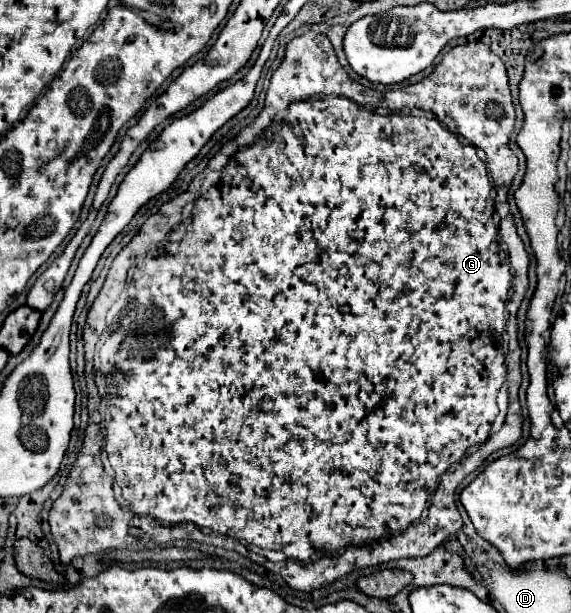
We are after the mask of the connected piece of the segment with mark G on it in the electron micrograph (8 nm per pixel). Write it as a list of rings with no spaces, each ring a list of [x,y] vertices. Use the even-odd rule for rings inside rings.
[[[306,31],[304,35],[294,37],[294,39],[286,45],[286,57],[284,57],[282,65],[274,71],[272,81],[270,81],[270,89],[268,89],[268,93],[266,93],[266,105],[264,105],[266,117],[274,117],[278,111],[284,111],[286,107],[288,107],[286,117],[284,117],[280,123],[274,121],[270,127],[266,127],[266,131],[262,131],[262,135],[258,135],[258,143],[252,143],[250,147],[242,147],[242,151],[238,151],[238,155],[234,155],[234,159],[230,159],[230,163],[226,163],[226,167],[222,167],[222,171],[214,171],[214,173],[210,175],[210,179],[214,179],[214,181],[204,181],[202,191],[200,191],[198,199],[194,201],[194,207],[192,207],[190,217],[182,219],[182,223],[178,223],[178,225],[174,227],[176,213],[180,211],[180,209],[176,209],[178,201],[176,201],[176,197],[174,197],[172,201],[164,203],[158,213],[154,213],[154,215],[150,215],[150,217],[146,219],[146,223],[144,223],[142,229],[140,229],[140,241],[138,241],[138,235],[136,235],[136,237],[124,247],[124,251],[120,251],[120,255],[114,259],[114,263],[112,263],[112,267],[110,267],[110,271],[108,271],[108,277],[106,277],[106,281],[104,281],[104,285],[102,285],[102,289],[100,289],[100,293],[98,293],[98,297],[94,299],[94,303],[92,303],[92,307],[90,307],[90,311],[88,311],[88,319],[86,319],[86,323],[84,323],[82,337],[84,349],[86,349],[86,369],[84,369],[84,375],[86,375],[86,381],[88,381],[88,411],[90,411],[90,419],[88,419],[88,427],[86,427],[86,431],[84,431],[84,443],[82,443],[82,449],[80,449],[80,453],[78,453],[78,459],[72,463],[72,469],[70,469],[70,473],[68,473],[64,491],[62,491],[62,495],[54,501],[54,505],[52,505],[52,509],[50,509],[50,517],[48,517],[50,531],[52,531],[52,537],[54,537],[54,543],[58,545],[58,553],[60,553],[62,565],[68,565],[74,557],[84,557],[84,555],[98,553],[98,551],[108,551],[108,549],[122,549],[122,547],[126,547],[126,533],[130,533],[128,511],[114,499],[112,477],[108,477],[106,471],[104,471],[104,465],[102,465],[102,459],[100,459],[102,437],[104,437],[104,451],[108,453],[108,461],[110,461],[110,465],[112,465],[112,469],[114,469],[114,473],[116,473],[114,479],[120,483],[120,487],[122,487],[122,497],[128,501],[130,509],[132,509],[136,515],[150,515],[150,517],[158,519],[160,523],[164,523],[164,525],[166,525],[166,533],[170,533],[170,543],[176,541],[176,539],[184,539],[184,523],[180,523],[180,521],[188,521],[188,523],[194,523],[194,525],[198,525],[198,527],[208,527],[208,529],[212,529],[212,531],[216,531],[216,533],[220,533],[220,535],[230,535],[230,537],[234,537],[234,539],[246,539],[246,543],[254,543],[256,547],[260,547],[260,549],[258,549],[258,563],[266,563],[266,567],[270,567],[270,587],[276,585],[276,571],[278,571],[278,595],[280,595],[280,577],[282,577],[282,585],[288,585],[288,587],[292,587],[294,591],[310,593],[312,589],[324,587],[324,585],[328,585],[328,583],[332,583],[332,581],[336,581],[336,579],[348,575],[348,573],[350,573],[352,569],[356,569],[356,567],[376,565],[376,563],[368,563],[368,561],[384,561],[384,557],[380,559],[380,551],[386,549],[382,537],[390,537],[390,535],[394,535],[394,533],[400,533],[400,531],[404,531],[412,521],[420,519],[424,507],[428,505],[430,495],[434,493],[434,489],[436,489],[438,483],[440,483],[440,477],[442,477],[452,465],[456,465],[456,463],[466,455],[466,451],[468,451],[470,447],[474,447],[474,445],[480,447],[480,445],[488,439],[488,435],[490,435],[490,427],[492,427],[492,423],[494,423],[494,419],[496,419],[496,415],[498,415],[496,395],[498,395],[498,389],[502,387],[502,383],[504,383],[504,379],[506,379],[504,351],[502,351],[502,335],[504,335],[504,325],[506,325],[506,317],[504,317],[506,311],[508,311],[508,315],[510,315],[508,325],[506,325],[506,331],[508,331],[508,335],[510,335],[510,349],[508,349],[508,355],[506,355],[506,365],[510,367],[510,379],[508,379],[508,383],[510,383],[510,389],[508,389],[508,391],[510,391],[510,407],[508,407],[506,423],[504,423],[504,427],[502,427],[498,433],[490,435],[490,439],[488,439],[474,455],[464,457],[458,471],[474,471],[490,453],[494,453],[494,451],[498,451],[498,449],[504,449],[504,447],[508,447],[508,445],[514,445],[514,443],[520,439],[520,435],[522,435],[522,415],[520,415],[520,403],[518,403],[518,387],[520,387],[520,345],[518,345],[516,313],[518,313],[520,303],[522,303],[522,299],[524,299],[524,295],[526,295],[526,289],[528,289],[530,257],[528,257],[528,253],[526,253],[526,249],[524,249],[522,239],[520,239],[518,233],[516,233],[514,219],[512,219],[512,215],[510,215],[508,201],[506,201],[508,187],[510,187],[514,175],[518,173],[518,159],[516,159],[516,155],[514,155],[514,153],[510,151],[510,147],[508,147],[508,137],[510,137],[510,133],[512,133],[512,129],[514,129],[516,113],[514,113],[514,105],[512,105],[512,97],[510,97],[510,83],[508,83],[506,67],[504,67],[504,63],[500,61],[500,57],[494,55],[494,53],[492,53],[486,45],[482,45],[482,43],[468,43],[468,45],[452,47],[452,49],[442,57],[442,61],[436,65],[436,69],[432,71],[432,75],[428,75],[424,81],[420,81],[420,83],[414,85],[408,85],[408,87],[402,87],[402,89],[389,90],[382,95],[378,95],[378,91],[364,89],[360,83],[356,83],[354,79],[350,79],[350,75],[348,75],[348,73],[344,71],[344,67],[338,63],[336,53],[334,53],[334,49],[332,49],[332,45],[330,45],[330,41],[326,39],[324,33]],[[319,95],[345,96],[348,97],[348,99],[326,99],[326,97],[322,97],[322,99],[311,99]],[[354,101],[360,103],[360,105],[374,105],[374,107],[383,105],[391,110],[401,110],[404,107],[410,107],[410,109],[418,107],[418,109],[424,109],[424,111],[427,110],[430,111],[430,113],[434,113],[434,115],[438,115],[438,119],[440,119],[442,123],[446,123],[446,127],[448,127],[450,131],[454,131],[454,133],[446,131],[436,119],[414,117],[414,115],[402,115],[402,113],[378,115],[378,113],[374,113],[374,111],[368,111],[368,109],[358,107]],[[456,135],[462,135],[462,137],[468,139],[472,145],[484,149],[484,151],[486,151],[486,165],[484,165],[484,161],[478,159],[476,149],[474,149],[472,145],[460,143],[460,139],[458,139]],[[486,167],[488,167],[490,177],[492,177],[492,181],[494,181],[494,185],[496,185],[496,191],[498,191],[496,207],[498,207],[498,215],[500,215],[500,219],[502,219],[502,221],[500,221],[500,231],[502,231],[502,241],[508,245],[510,261],[512,261],[512,265],[514,265],[514,269],[516,269],[514,285],[512,285],[512,275],[510,275],[510,269],[508,269],[508,263],[506,263],[508,253],[502,249],[502,245],[500,245],[500,241],[498,241],[498,229],[496,229],[496,225],[494,225],[494,221],[492,221],[494,201],[490,199],[490,191],[492,191],[492,189],[490,189],[490,179],[488,179]],[[510,287],[514,289],[514,293],[512,293],[512,297],[510,297],[510,301],[508,301],[508,307],[506,307],[506,295],[510,293]],[[266,549],[282,551],[286,557],[282,557],[282,559],[270,559],[270,555],[268,555]]]

